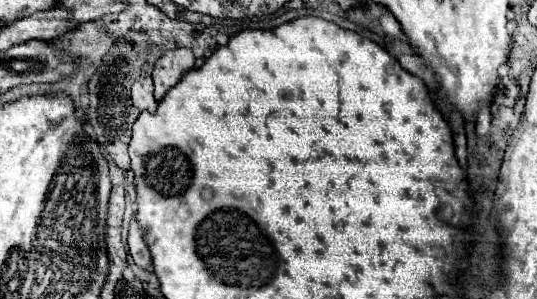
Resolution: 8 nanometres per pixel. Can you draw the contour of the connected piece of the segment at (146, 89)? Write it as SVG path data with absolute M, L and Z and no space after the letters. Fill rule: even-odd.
M144 75L134 81L132 85L132 103L140 111L150 111L154 113L156 109L156 99L154 99L154 89L152 89L152 77Z

